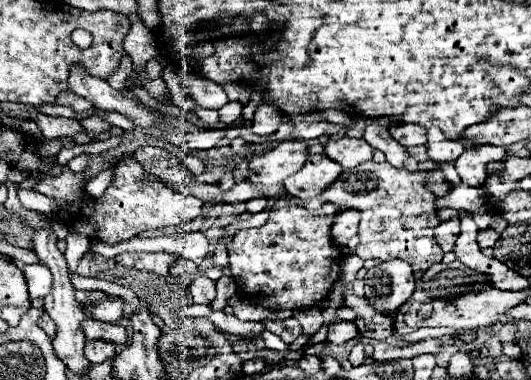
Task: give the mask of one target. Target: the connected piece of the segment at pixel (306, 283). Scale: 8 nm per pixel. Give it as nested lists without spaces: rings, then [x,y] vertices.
[[[317,215],[317,235],[297,235],[295,229],[285,233],[273,221],[259,229],[237,231],[227,249],[231,279],[263,309],[305,309],[321,303],[339,279],[341,267],[341,249],[331,239],[333,217]]]

